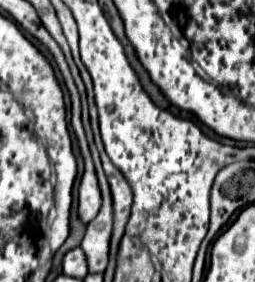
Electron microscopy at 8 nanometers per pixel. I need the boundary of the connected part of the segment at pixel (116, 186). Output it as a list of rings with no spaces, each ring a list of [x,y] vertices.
[[[98,143],[98,151],[100,151],[100,159],[102,159],[102,167],[104,173],[108,177],[110,183],[110,191],[112,191],[112,209],[114,209],[114,225],[112,225],[112,253],[118,247],[118,241],[124,233],[124,225],[128,221],[130,215],[130,205],[132,205],[132,191],[130,185],[126,183],[126,179],[120,175],[120,171],[116,171],[116,167],[112,165],[112,161],[108,159],[108,155],[104,153],[102,145]]]

